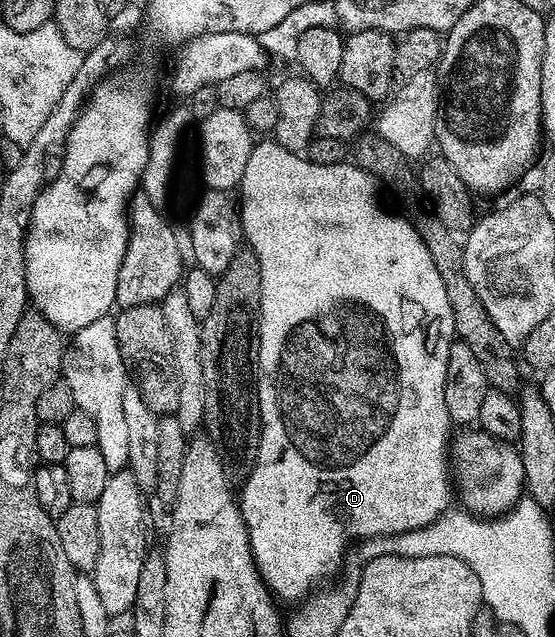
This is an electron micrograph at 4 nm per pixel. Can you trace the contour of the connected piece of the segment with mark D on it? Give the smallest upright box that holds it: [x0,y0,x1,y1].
[237,141,456,601]

